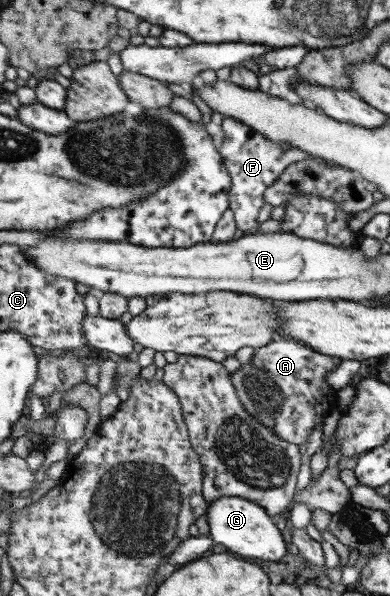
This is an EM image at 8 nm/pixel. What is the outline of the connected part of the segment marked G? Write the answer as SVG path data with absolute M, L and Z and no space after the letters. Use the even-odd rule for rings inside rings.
M226 496L221 500L209 502L210 511L209 527L211 538L218 546L227 552L247 557L249 560L281 562L287 554L287 544L281 530L275 526L276 518L270 516L262 505L251 502L241 497Z

